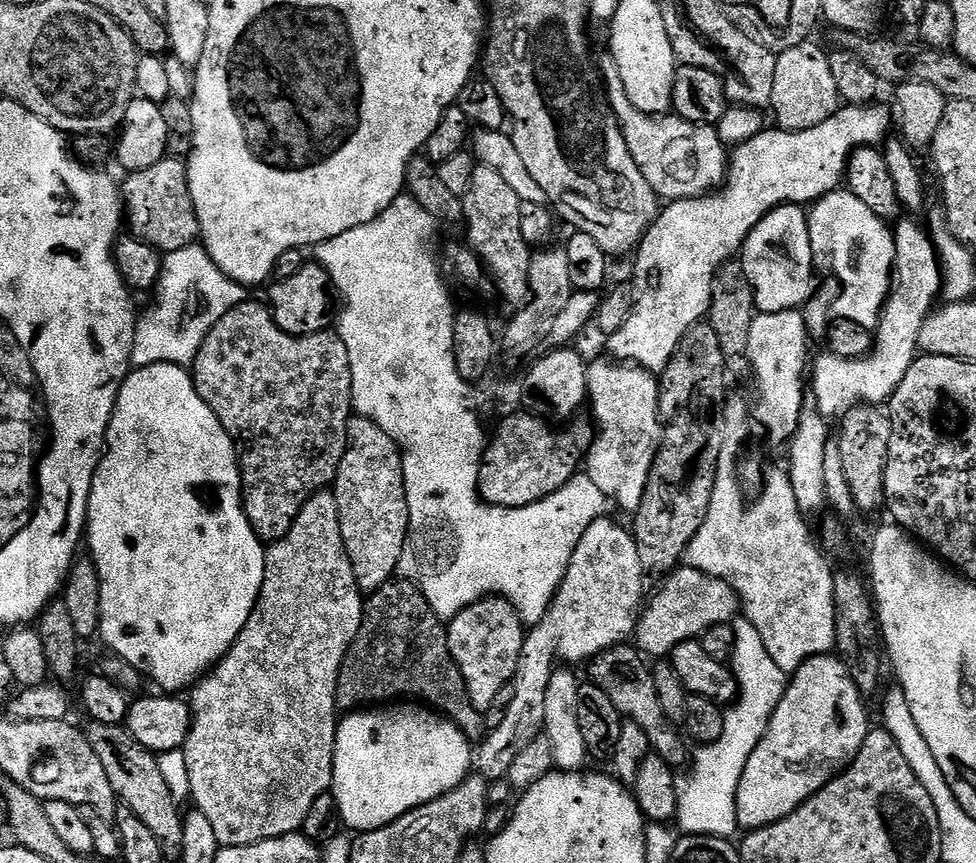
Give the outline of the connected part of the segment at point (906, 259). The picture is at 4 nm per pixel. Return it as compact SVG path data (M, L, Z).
M915 219L895 221L896 249L892 263L892 285L888 288L886 311L874 336L874 347L863 360L843 360L841 356L823 354L812 368L812 392L816 409L825 418L843 417L850 408L861 404L880 406L894 394L898 382L906 378L906 370L916 360L920 346L920 331L926 318L937 307L942 292L940 257L927 235L920 233Z

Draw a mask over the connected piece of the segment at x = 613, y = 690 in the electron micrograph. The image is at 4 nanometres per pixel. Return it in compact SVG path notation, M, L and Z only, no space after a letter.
M623 643L600 652L593 656L587 663L587 679L589 683L598 686L600 690L610 696L610 702L614 703L620 714L634 721L644 730L651 749L673 768L687 763L689 752L686 752L685 741L679 738L674 730L675 725L670 723L662 710L662 704L657 698L651 667L641 656L639 649L633 645Z

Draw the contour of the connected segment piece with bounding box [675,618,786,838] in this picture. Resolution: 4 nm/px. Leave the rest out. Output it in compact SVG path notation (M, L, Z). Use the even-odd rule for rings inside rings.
M743 618L733 620L731 626L736 633L730 667L736 676L738 695L730 710L724 713L722 738L713 744L697 747L690 760L692 769L685 776L680 774L676 777L678 806L675 823L680 824L681 833L690 836L735 837L735 832L738 832L736 795L742 770L746 770L746 762L750 754L754 754L754 746L762 740L786 687L786 674L778 670L774 658L770 658L770 650L766 650L762 634L758 634L758 630Z

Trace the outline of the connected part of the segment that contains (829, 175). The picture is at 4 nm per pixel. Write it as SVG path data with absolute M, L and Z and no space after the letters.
M880 102L854 104L837 108L832 115L818 122L818 126L810 126L810 130L763 130L756 137L735 145L730 152L728 174L719 188L707 196L674 200L661 207L656 219L640 239L634 252L636 265L632 268L630 281L634 293L630 318L626 318L622 330L606 340L612 351L611 359L635 364L637 368L644 368L653 374L663 372L684 335L707 317L712 305L712 280L716 272L723 264L741 255L746 238L754 226L758 226L766 214L781 208L783 204L808 206L829 192L837 191L845 179L845 168L848 167L852 152L856 148L879 145L889 135L888 127L891 129L893 124L891 111L887 107L883 108Z

